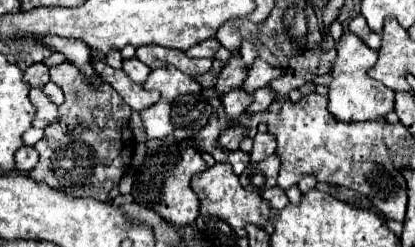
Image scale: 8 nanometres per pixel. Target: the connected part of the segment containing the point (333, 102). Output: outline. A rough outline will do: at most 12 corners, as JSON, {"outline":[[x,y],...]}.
{"outline":[[356,34],[336,42],[328,110],[384,118],[394,92],[372,80],[378,54]]}

